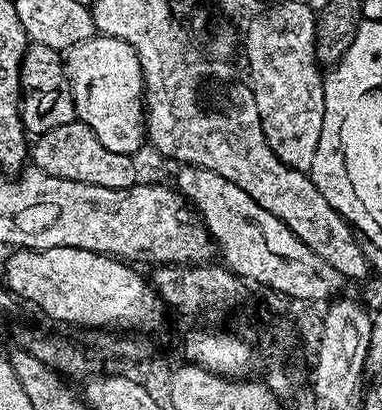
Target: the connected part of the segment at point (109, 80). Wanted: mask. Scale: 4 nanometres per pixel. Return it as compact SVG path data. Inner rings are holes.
M95 36L84 40L80 44L76 44L70 50L65 51L64 61L66 63L66 75L70 81L72 88L72 96L76 104L76 112L78 113L77 121L83 122L88 128L92 128L92 132L96 132L96 140L100 140L100 144L104 144L104 148L109 148L111 152L120 152L131 156L137 155L137 150L141 148L142 142L147 141L146 137L146 108L144 105L144 87L142 84L142 69L140 68L140 60L136 56L136 52L132 48L132 44L128 44L124 40L116 40L115 38L107 38L105 36Z

